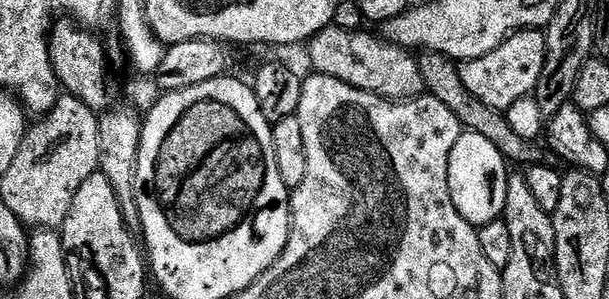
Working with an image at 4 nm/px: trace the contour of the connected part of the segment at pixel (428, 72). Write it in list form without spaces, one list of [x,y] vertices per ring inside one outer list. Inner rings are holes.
[[[435,51],[419,54],[417,60],[420,73],[423,74],[425,90],[433,98],[438,99],[444,105],[448,105],[448,109],[452,109],[452,113],[456,113],[456,117],[462,122],[465,130],[480,133],[480,137],[488,137],[488,141],[492,141],[492,145],[496,145],[496,149],[500,149],[500,153],[511,164],[526,163],[525,165],[533,165],[542,163],[545,167],[559,166],[560,160],[553,150],[547,149],[545,146],[542,148],[541,142],[520,137],[520,133],[516,133],[516,129],[512,129],[512,125],[508,125],[503,112],[496,110],[495,107],[484,105],[484,101],[480,101],[476,97],[472,97],[472,93],[468,93],[468,89],[458,72],[459,64],[455,60]]]

